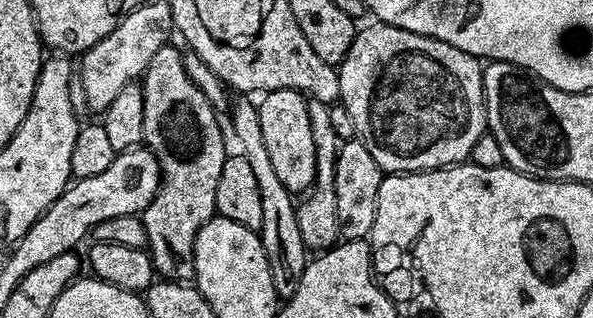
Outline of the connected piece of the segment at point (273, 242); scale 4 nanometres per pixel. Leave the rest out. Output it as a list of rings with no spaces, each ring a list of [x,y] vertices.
[[[240,98],[231,105],[230,117],[232,116],[232,132],[236,135],[236,140],[240,143],[238,148],[239,155],[246,158],[246,162],[250,162],[254,173],[254,179],[258,181],[258,194],[262,198],[262,226],[258,230],[258,235],[262,246],[266,250],[266,258],[270,266],[270,274],[274,282],[274,290],[277,297],[281,301],[286,301],[292,297],[294,290],[298,290],[298,282],[304,273],[304,267],[307,266],[310,259],[309,249],[305,247],[302,238],[302,232],[299,229],[297,201],[294,194],[290,190],[286,190],[286,186],[282,186],[282,182],[278,178],[274,166],[270,166],[270,154],[266,150],[266,142],[262,138],[262,122],[260,121],[260,110],[255,103],[251,104],[251,99]]]

